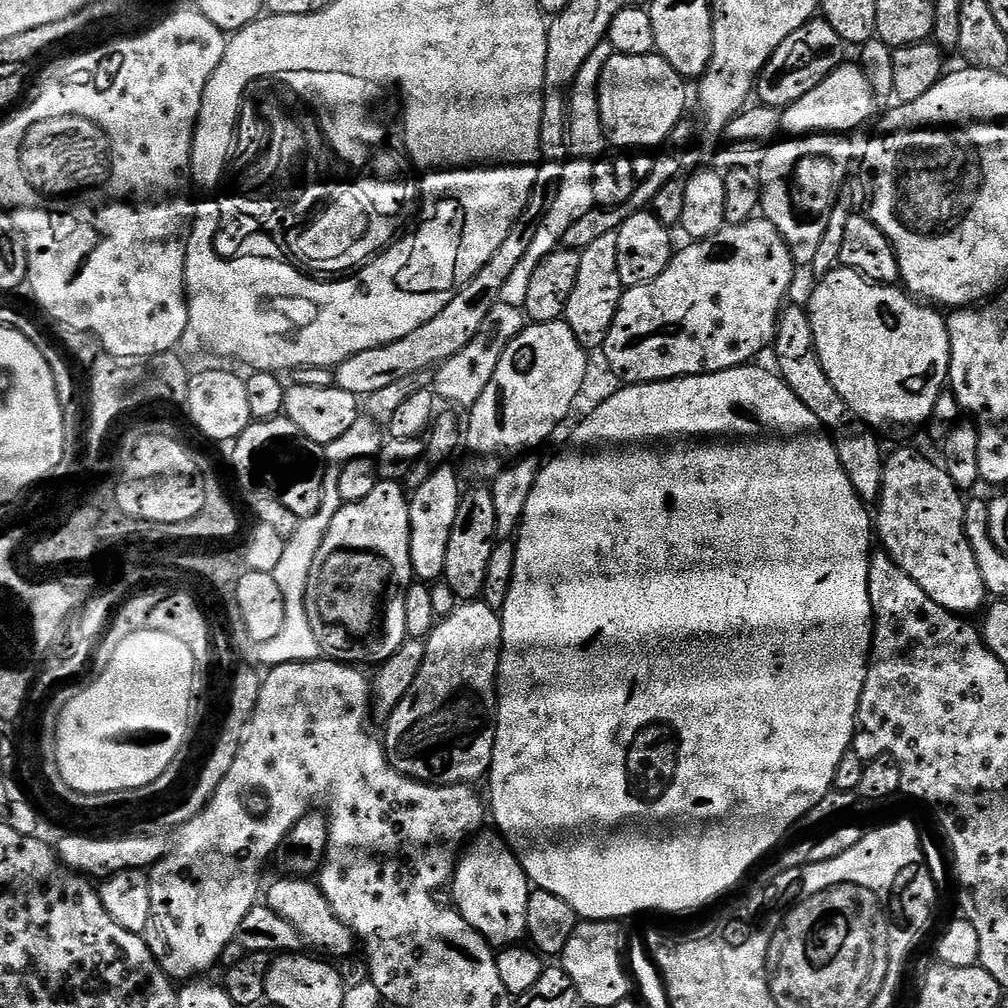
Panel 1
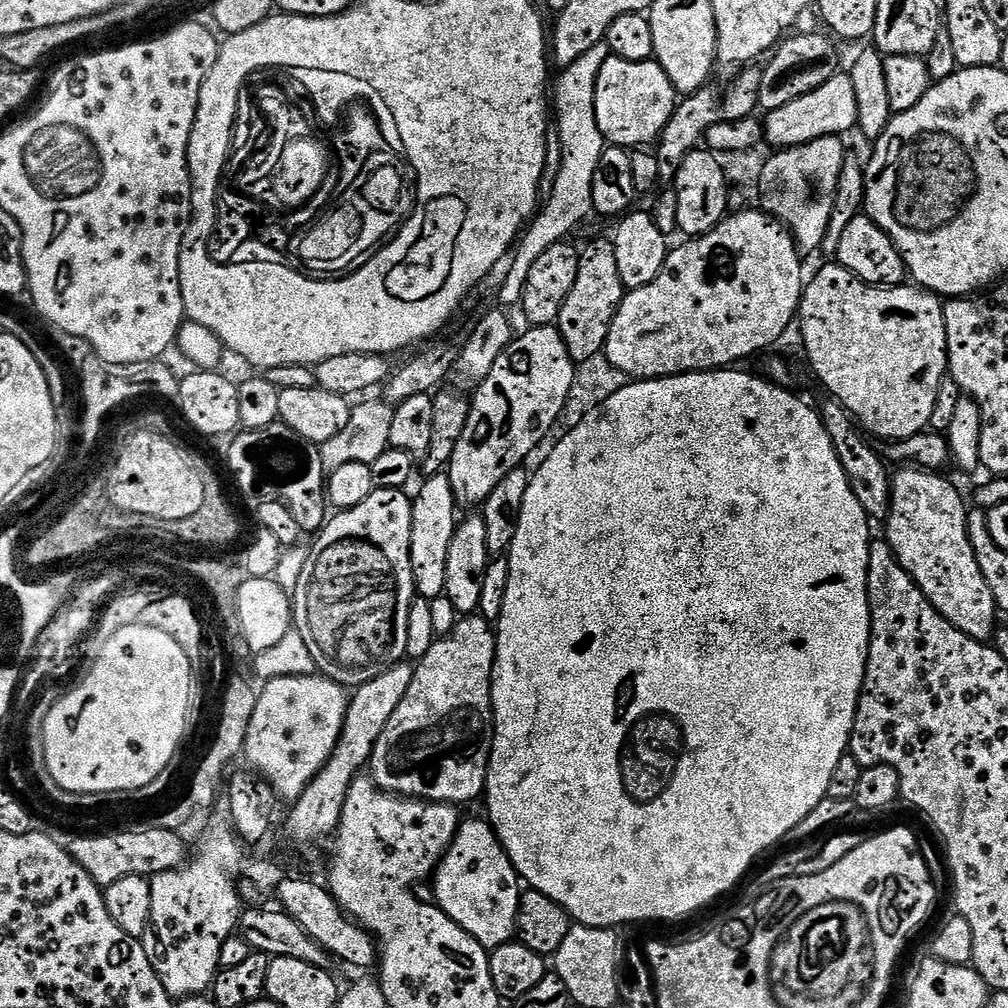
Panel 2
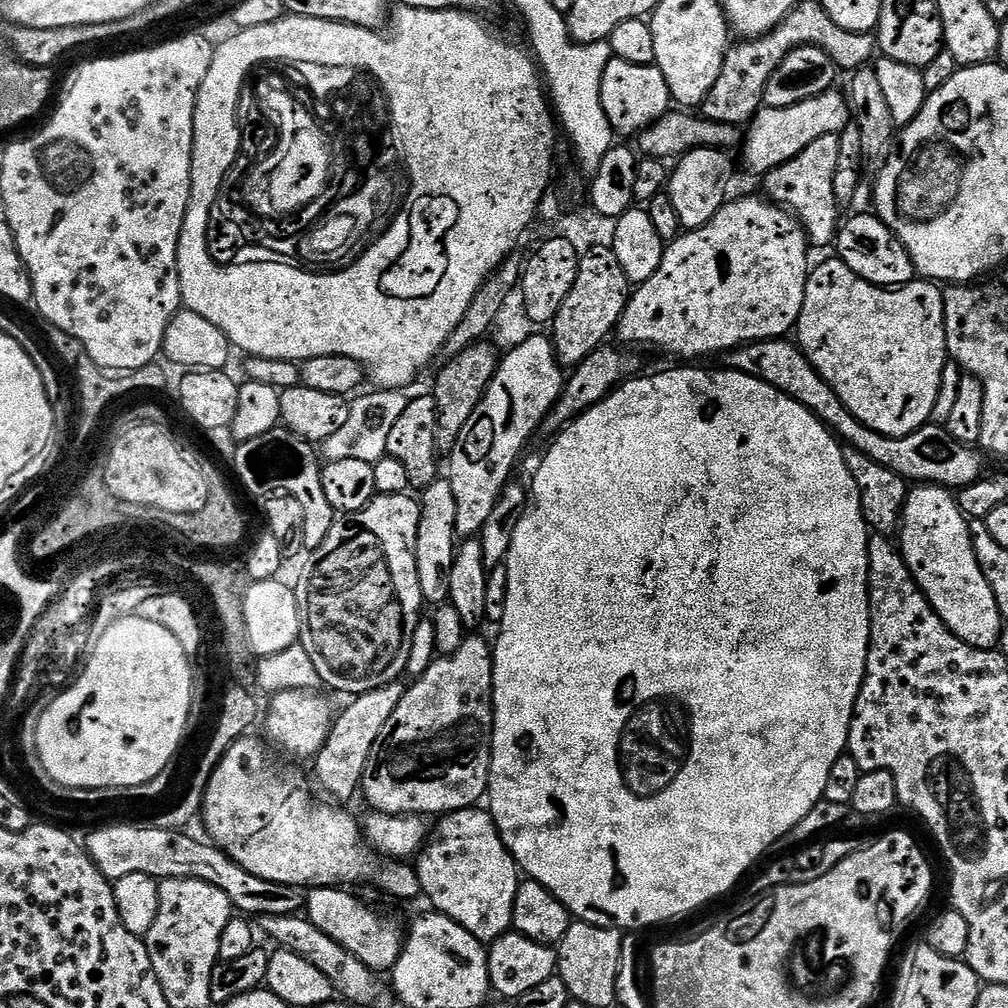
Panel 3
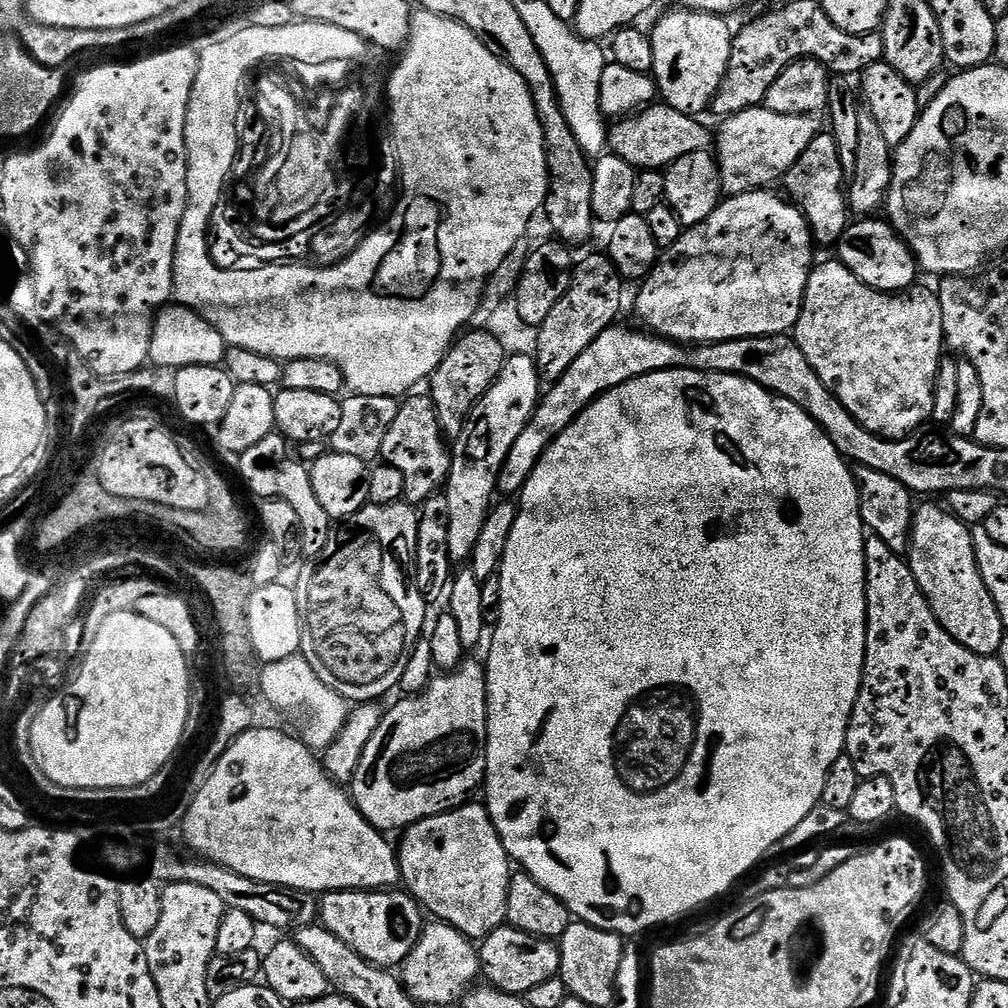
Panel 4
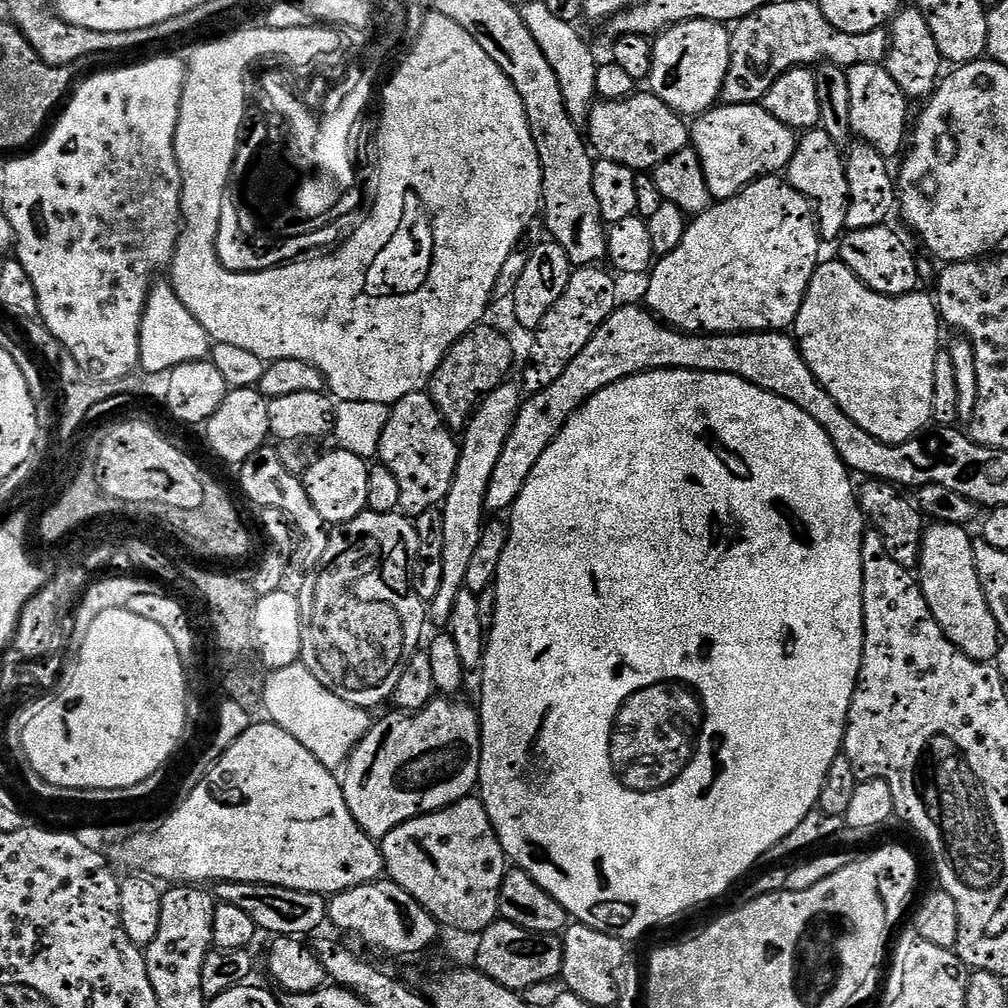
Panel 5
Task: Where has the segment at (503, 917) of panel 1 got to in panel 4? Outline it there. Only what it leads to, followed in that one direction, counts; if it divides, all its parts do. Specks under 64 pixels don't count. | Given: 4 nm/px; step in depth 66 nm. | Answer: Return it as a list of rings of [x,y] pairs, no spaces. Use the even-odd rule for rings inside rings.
[[[469,802],[460,808],[443,812],[411,824],[398,840],[400,878],[413,900],[425,913],[433,912],[441,924],[449,924],[473,942],[487,938],[506,924],[506,894],[514,871],[513,861],[504,848],[502,838],[483,803]]]

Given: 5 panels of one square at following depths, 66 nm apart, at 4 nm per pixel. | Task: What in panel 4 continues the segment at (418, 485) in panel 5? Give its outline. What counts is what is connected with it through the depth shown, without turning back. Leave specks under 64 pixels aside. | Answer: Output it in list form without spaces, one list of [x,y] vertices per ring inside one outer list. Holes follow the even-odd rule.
[[[420,394],[409,395],[401,403],[398,418],[394,418],[384,439],[382,460],[394,466],[394,470],[400,471],[402,478],[406,478],[404,500],[413,506],[420,506],[447,485],[448,472],[452,468],[452,453],[431,395],[416,395]]]

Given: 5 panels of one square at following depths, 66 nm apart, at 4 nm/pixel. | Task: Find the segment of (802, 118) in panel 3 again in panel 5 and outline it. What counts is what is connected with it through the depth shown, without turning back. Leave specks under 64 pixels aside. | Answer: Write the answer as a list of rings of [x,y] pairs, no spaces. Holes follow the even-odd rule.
[[[721,103],[709,108],[703,116],[695,117],[690,128],[691,147],[703,162],[707,186],[716,202],[737,196],[761,176],[783,173],[792,161],[797,143],[797,133],[778,122],[760,104]]]

